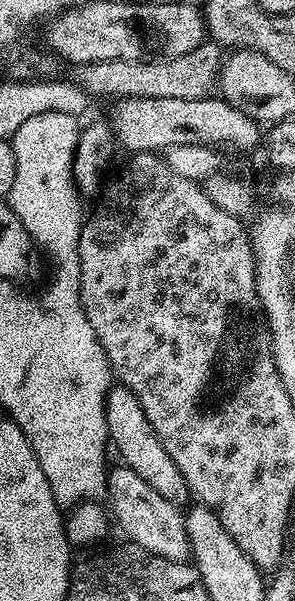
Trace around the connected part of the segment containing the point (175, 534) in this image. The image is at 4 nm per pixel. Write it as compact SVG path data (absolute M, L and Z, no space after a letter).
M123 463L110 468L107 473L107 498L109 497L108 508L111 510L112 520L126 533L132 544L143 547L163 559L172 561L188 562L191 554L189 552L189 540L185 530L185 519L182 510L173 505L155 487L143 483L135 471L131 471Z

